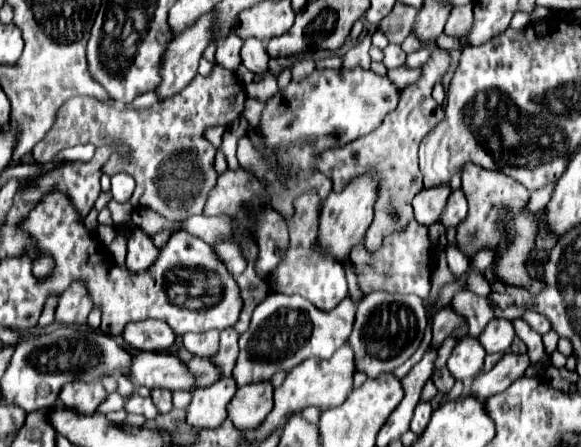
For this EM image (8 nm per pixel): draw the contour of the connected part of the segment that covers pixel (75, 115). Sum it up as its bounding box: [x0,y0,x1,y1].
[32,65,246,225]

